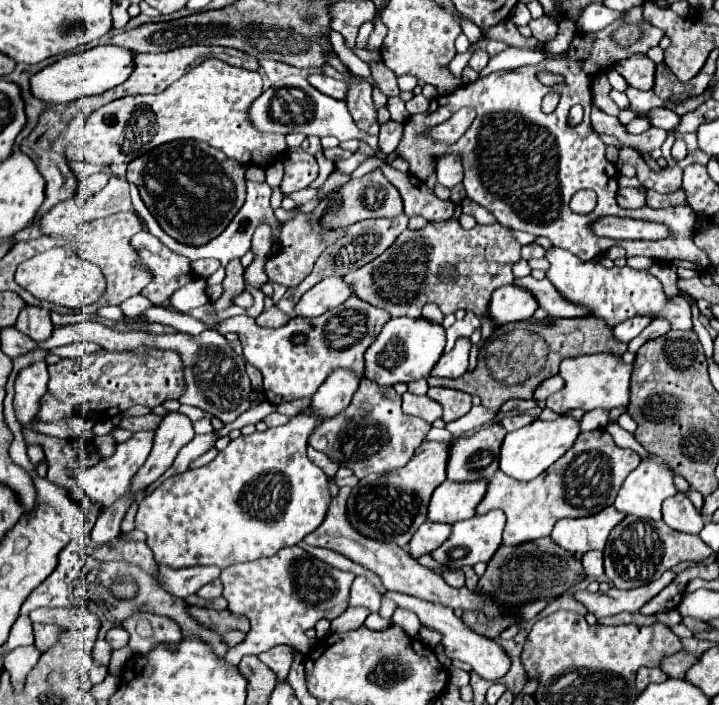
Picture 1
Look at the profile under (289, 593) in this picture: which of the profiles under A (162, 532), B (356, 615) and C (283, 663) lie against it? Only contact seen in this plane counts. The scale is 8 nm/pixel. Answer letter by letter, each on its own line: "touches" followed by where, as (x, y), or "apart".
A: touches (259, 558)
B: touches (340, 614)
C: touches (279, 644)

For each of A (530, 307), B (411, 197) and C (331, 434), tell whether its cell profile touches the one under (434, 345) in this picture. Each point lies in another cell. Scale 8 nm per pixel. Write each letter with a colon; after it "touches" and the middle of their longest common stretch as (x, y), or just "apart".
A: apart
B: apart
C: touches (376, 382)

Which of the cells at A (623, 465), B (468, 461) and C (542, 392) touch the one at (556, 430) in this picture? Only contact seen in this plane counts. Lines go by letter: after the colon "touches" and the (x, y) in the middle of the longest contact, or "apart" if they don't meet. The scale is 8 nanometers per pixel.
A: touches (541, 472)
B: touches (500, 449)
C: apart

